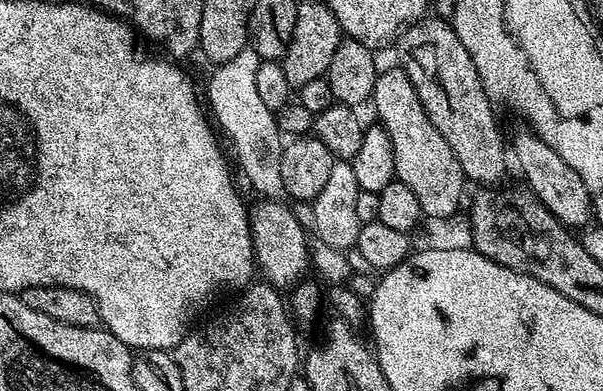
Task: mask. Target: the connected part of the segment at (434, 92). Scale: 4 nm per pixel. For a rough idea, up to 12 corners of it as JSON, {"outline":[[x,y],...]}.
{"outline":[[450,21],[400,31],[400,67],[464,177],[496,185],[505,146]]}

